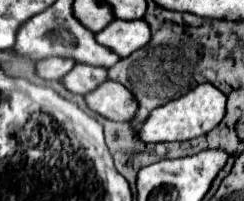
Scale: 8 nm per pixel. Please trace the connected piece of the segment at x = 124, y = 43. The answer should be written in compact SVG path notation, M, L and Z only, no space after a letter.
M144 18L140 20L112 20L102 32L96 34L100 44L108 44L120 56L128 56L140 48L144 48L152 38L152 30Z

